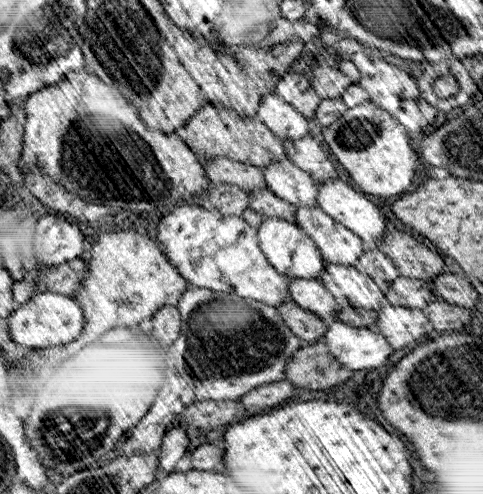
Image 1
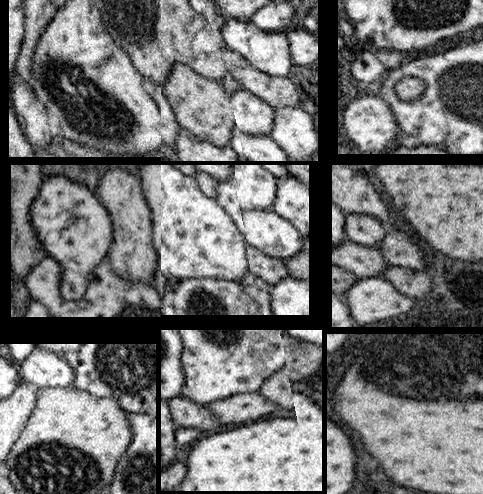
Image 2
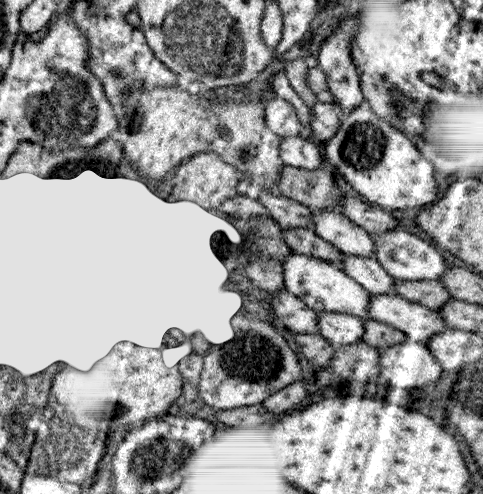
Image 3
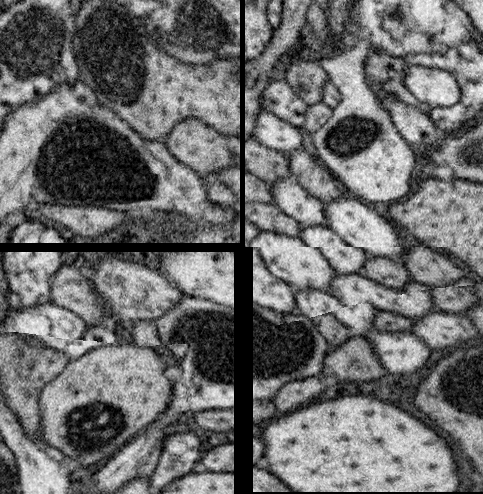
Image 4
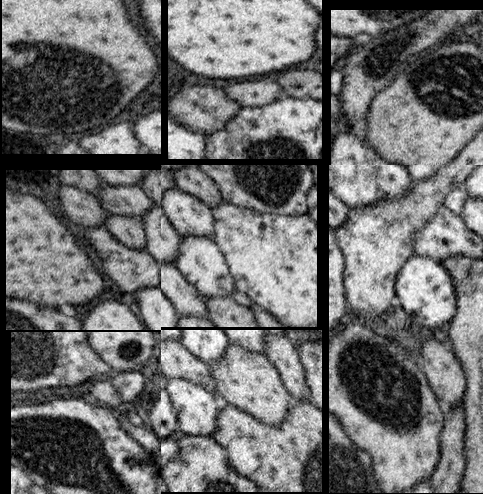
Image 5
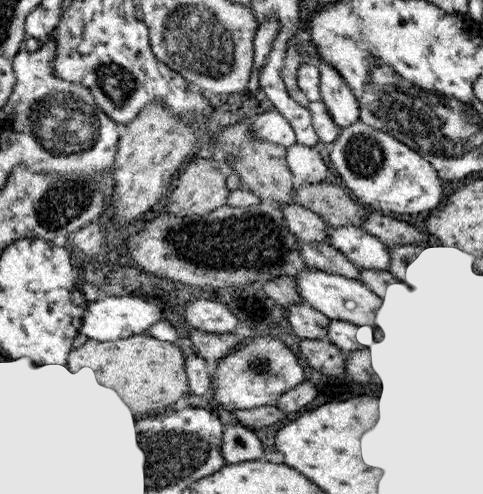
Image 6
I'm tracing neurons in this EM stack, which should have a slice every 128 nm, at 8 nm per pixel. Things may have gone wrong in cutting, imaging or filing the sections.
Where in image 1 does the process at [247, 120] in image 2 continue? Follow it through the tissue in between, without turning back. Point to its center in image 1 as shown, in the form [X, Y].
[286, 180]

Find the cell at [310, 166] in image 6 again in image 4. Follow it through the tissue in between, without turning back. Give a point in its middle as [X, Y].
[277, 135]

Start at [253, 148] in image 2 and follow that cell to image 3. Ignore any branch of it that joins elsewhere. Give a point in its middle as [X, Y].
[364, 271]

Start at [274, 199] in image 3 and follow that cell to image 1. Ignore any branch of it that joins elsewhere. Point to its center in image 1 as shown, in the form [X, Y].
[246, 178]

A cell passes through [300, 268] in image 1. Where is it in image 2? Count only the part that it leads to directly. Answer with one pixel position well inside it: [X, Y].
[252, 188]

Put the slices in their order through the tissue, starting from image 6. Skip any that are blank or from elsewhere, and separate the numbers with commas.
6, 3, 4, 1, 5, 2

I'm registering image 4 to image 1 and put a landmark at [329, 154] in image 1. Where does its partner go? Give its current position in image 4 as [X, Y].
[318, 155]

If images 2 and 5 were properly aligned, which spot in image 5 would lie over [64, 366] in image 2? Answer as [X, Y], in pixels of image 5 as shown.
[431, 176]

